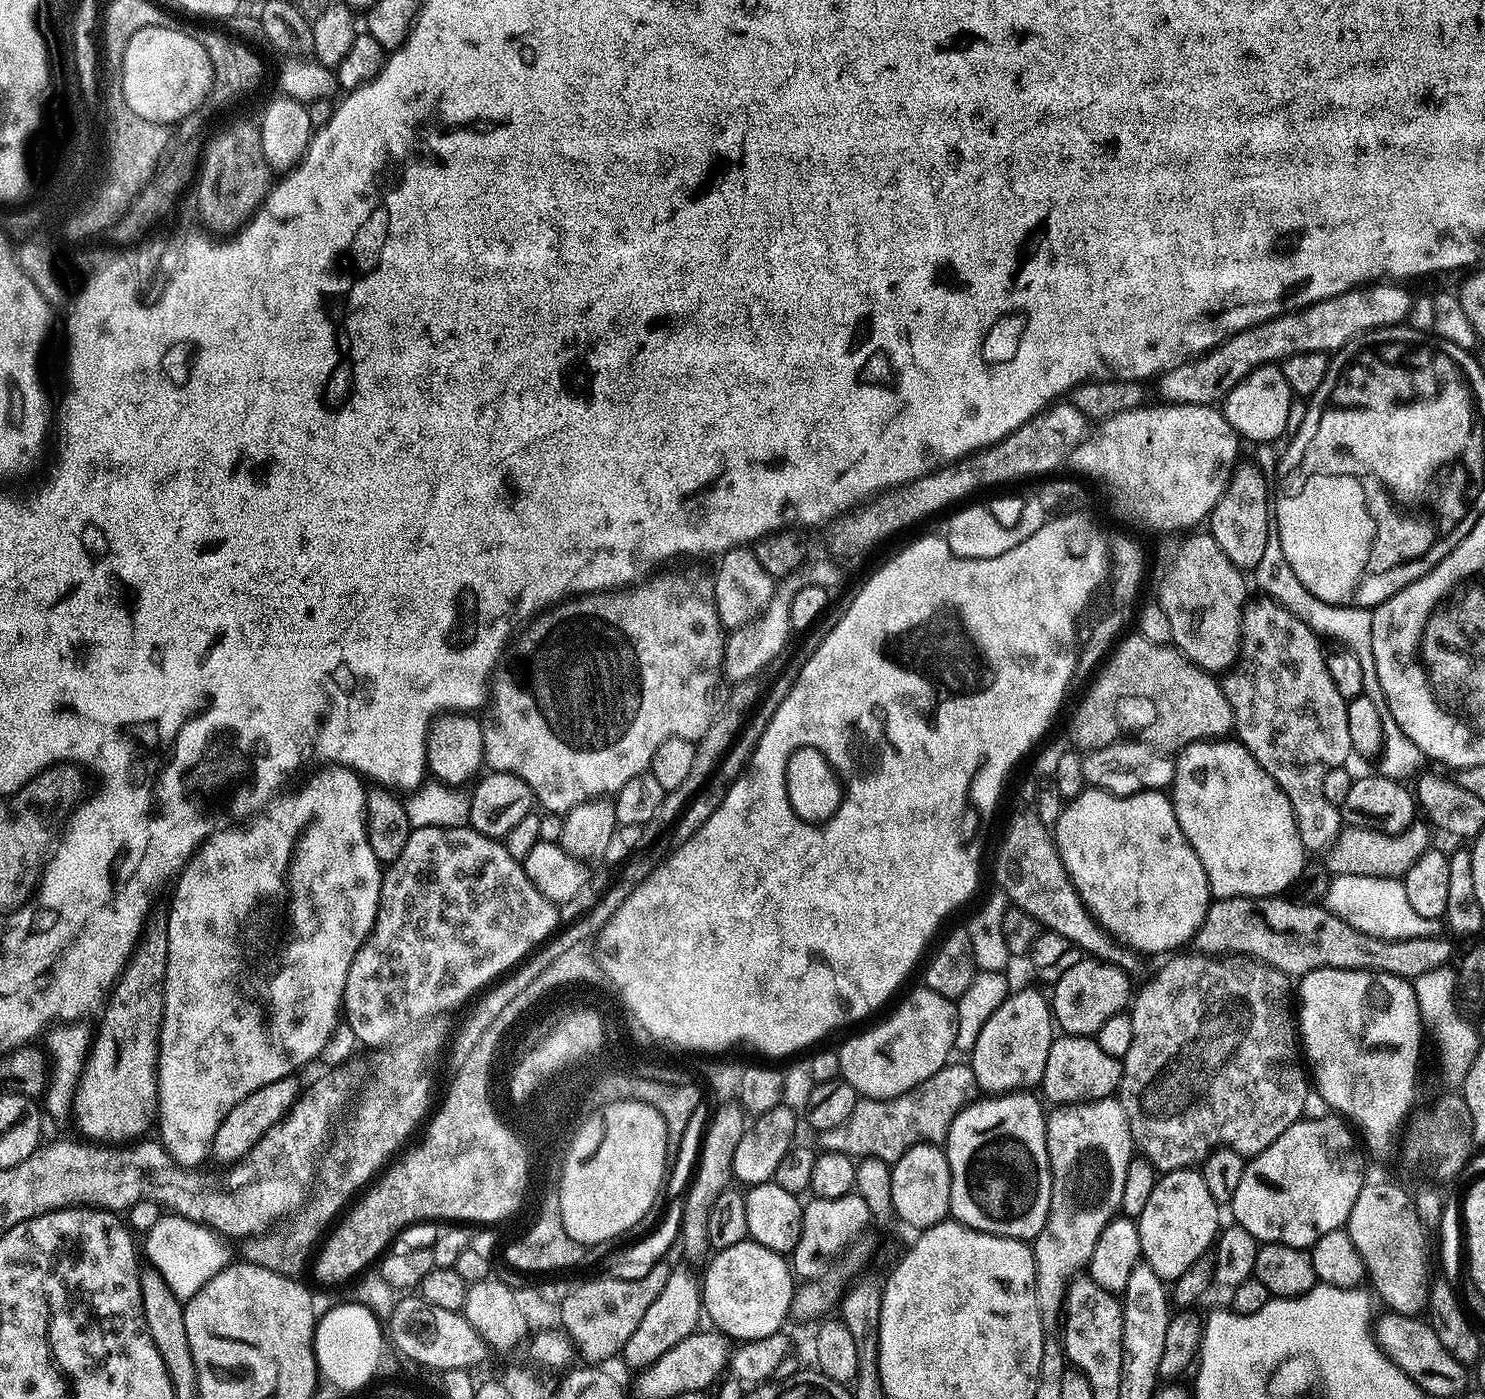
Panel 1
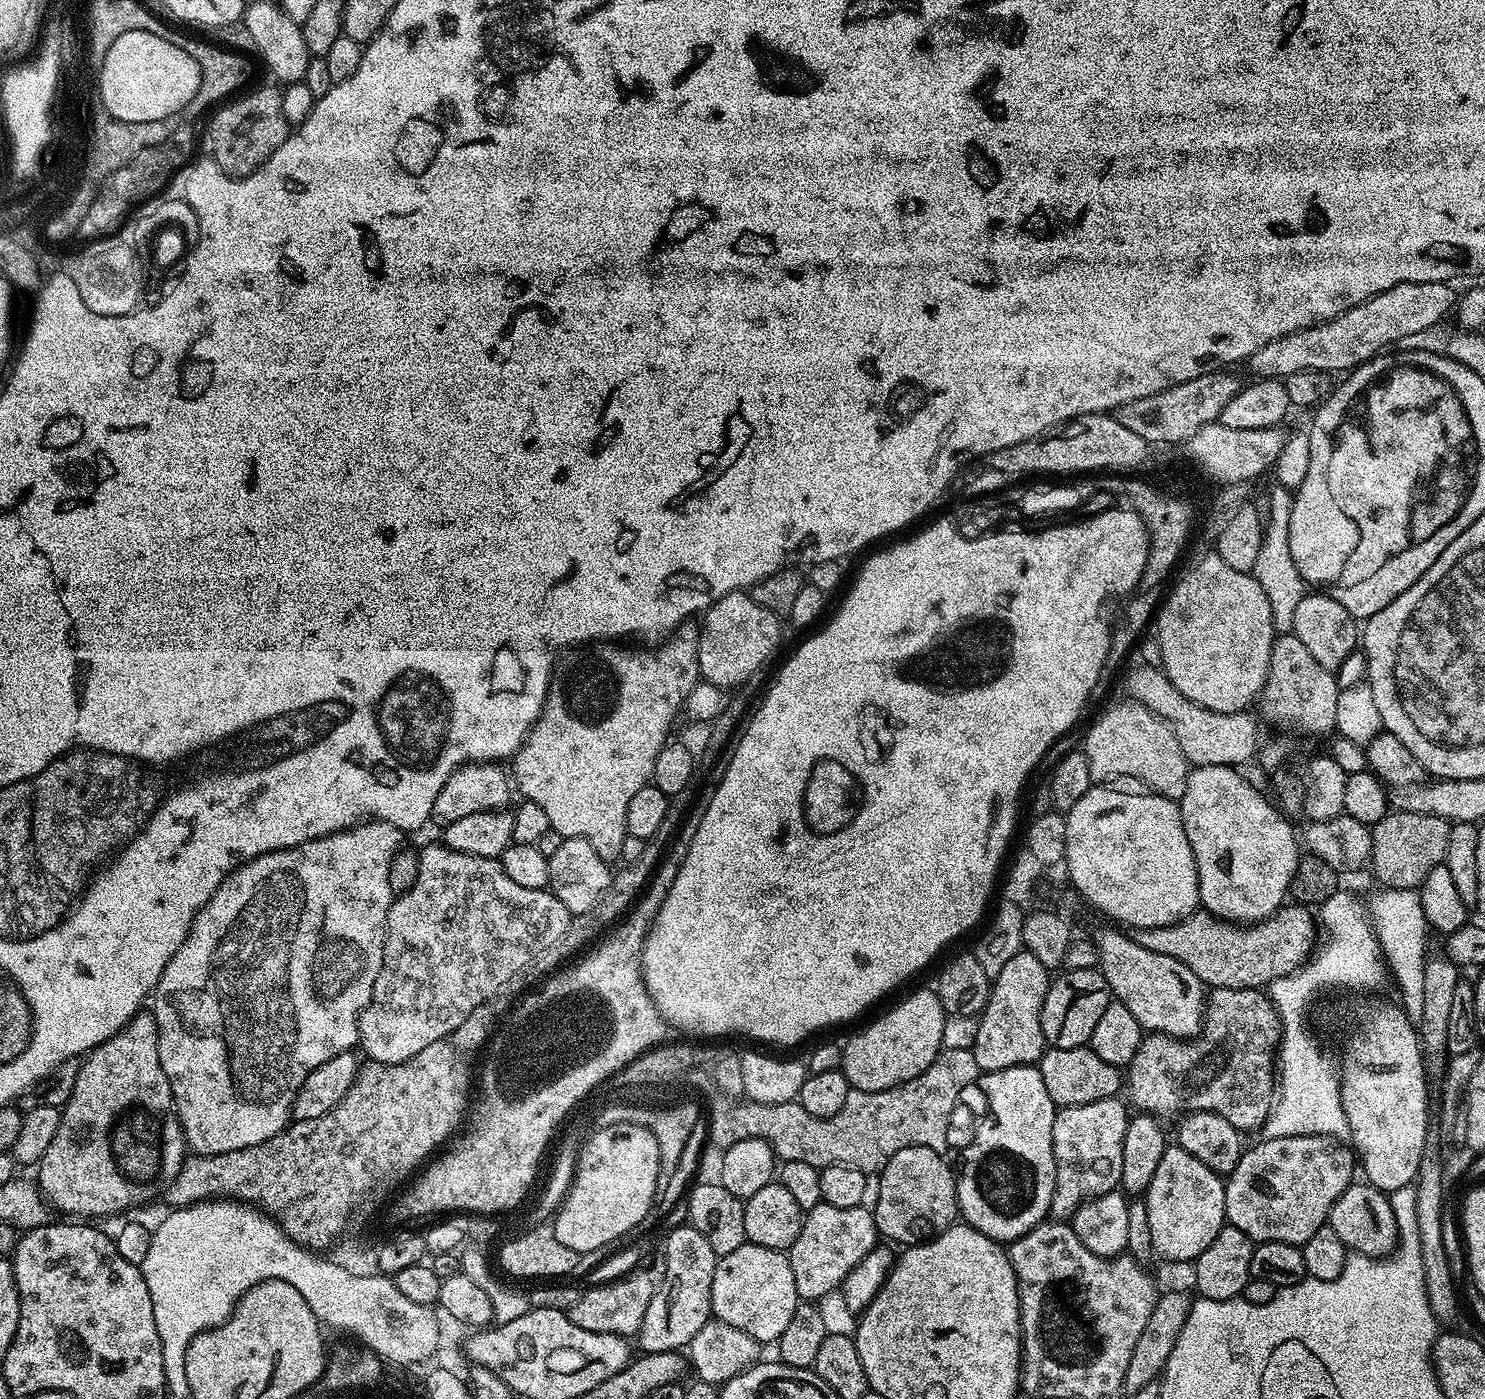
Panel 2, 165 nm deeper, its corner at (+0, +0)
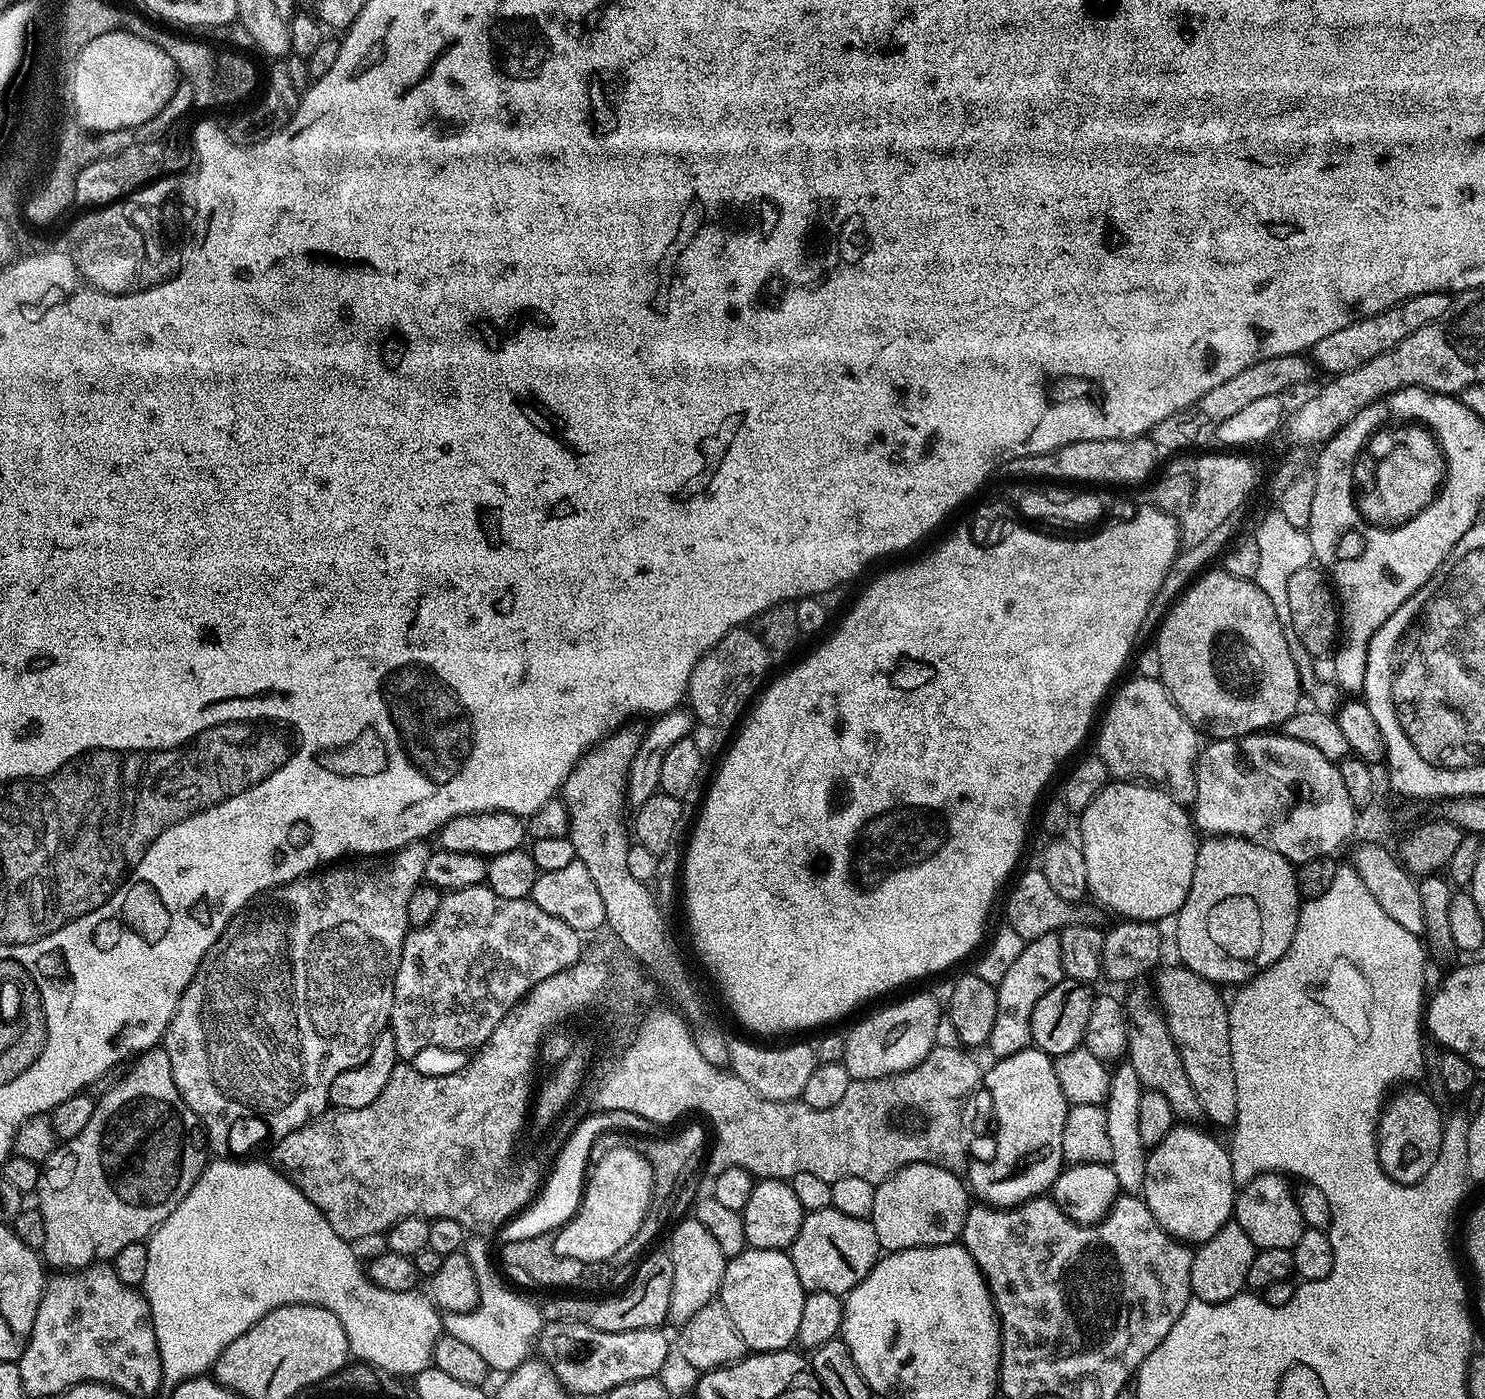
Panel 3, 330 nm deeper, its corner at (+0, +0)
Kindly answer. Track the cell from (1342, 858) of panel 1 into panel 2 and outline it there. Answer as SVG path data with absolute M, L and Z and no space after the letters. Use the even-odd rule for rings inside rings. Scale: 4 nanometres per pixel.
M1389 812L1371 827L1372 846L1368 859L1373 876L1384 888L1417 889L1434 866L1443 863L1446 848L1449 846L1451 825L1440 817L1402 812Z

